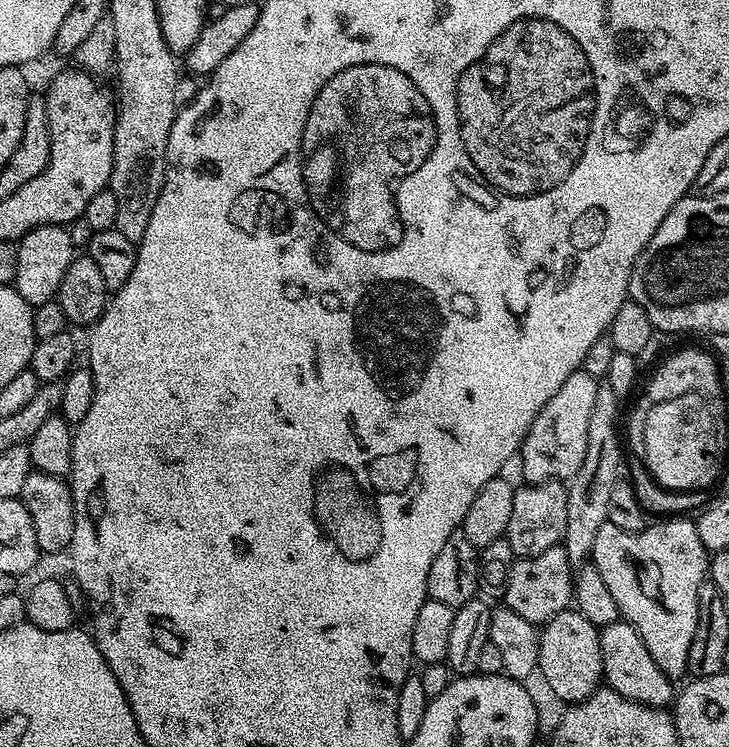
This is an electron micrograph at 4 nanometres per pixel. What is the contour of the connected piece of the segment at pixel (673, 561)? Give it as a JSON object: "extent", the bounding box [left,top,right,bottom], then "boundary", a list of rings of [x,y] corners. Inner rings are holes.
{"extent":[590,518,710,678],"boundary":[[[664,518],[649,523],[640,532],[627,532],[610,523],[604,524],[602,530],[598,530],[598,538],[594,538],[590,560],[598,574],[602,574],[614,602],[618,602],[621,617],[634,626],[638,634],[642,634],[642,642],[646,642],[646,650],[650,650],[650,658],[658,662],[667,676],[679,678],[685,675],[688,672],[690,642],[694,642],[694,630],[698,626],[698,590],[710,572],[710,554],[698,539],[695,519]]]}

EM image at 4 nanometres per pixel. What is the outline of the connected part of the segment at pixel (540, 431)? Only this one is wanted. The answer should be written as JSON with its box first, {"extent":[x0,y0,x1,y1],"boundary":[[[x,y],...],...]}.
{"extent":[518,370,598,483],"boundary":[[[581,370],[570,374],[570,378],[562,382],[558,394],[554,394],[554,398],[550,398],[550,402],[542,406],[518,453],[520,472],[527,483],[571,480],[578,466],[582,466],[582,458],[586,458],[586,429],[590,427],[590,413],[594,410],[594,398],[597,394],[598,381]]]}

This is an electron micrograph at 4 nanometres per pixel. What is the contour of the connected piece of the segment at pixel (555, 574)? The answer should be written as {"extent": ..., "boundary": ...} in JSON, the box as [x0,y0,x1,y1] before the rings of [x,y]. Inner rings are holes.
{"extent":[502,543,574,626],"boundary":[[[563,543],[555,544],[550,550],[542,550],[542,554],[519,557],[512,563],[510,582],[506,582],[506,594],[502,597],[503,607],[514,610],[514,614],[526,618],[526,622],[543,626],[559,612],[569,611],[573,603],[573,581],[574,566],[570,558],[566,558]]]}

